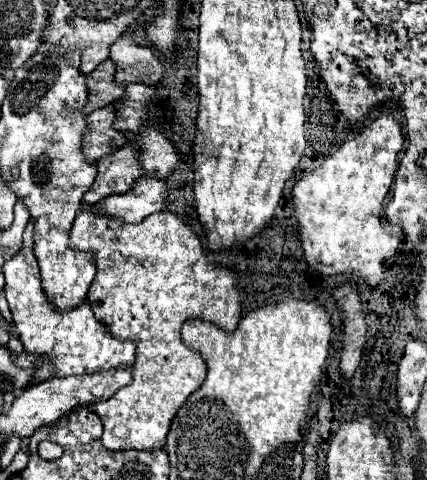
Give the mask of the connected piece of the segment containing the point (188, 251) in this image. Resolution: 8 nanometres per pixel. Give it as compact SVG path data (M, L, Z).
M82 210L76 214L76 220L74 220L74 226L72 226L72 232L70 232L70 244L78 250L92 250L94 256L96 256L96 278L88 290L88 300L90 300L90 306L94 310L94 314L98 318L102 318L102 322L106 322L106 326L110 328L110 332L118 338L132 338L136 342L136 362L133 364L134 368L134 380L132 384L120 388L112 398L108 400L100 400L100 402L94 402L94 404L88 404L88 408L92 412L98 414L98 418L102 420L102 426L104 426L104 434L102 434L102 442L108 450L126 450L126 448L136 448L136 450L158 450L164 446L166 442L166 432L170 428L170 420L174 418L174 414L178 412L178 408L186 402L186 398L202 384L202 380L206 378L206 362L202 358L202 354L198 350L192 350L192 348L186 348L186 344L182 342L182 336L180 336L180 328L182 324L188 320L188 318L202 318L202 320L208 320L208 322L214 322L218 324L220 328L224 330L234 330L238 326L238 320L242 316L242 302L240 302L240 290L238 290L238 276L234 274L234 270L226 268L226 266L216 266L212 262L208 262L208 252L204 252L204 244L200 240L200 236L192 230L192 226L188 222L184 222L180 216L176 214L154 214L154 216L148 216L146 220L142 220L142 224L128 224L124 220L118 220L114 216L108 216L108 214L98 214L94 210Z

